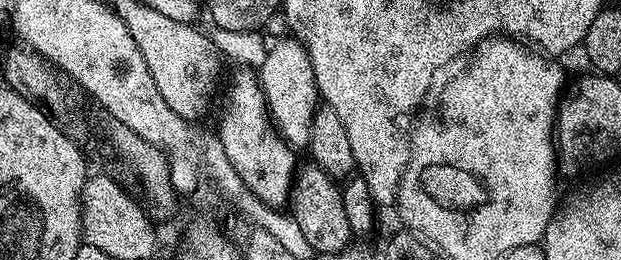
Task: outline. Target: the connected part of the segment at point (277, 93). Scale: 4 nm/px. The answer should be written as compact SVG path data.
M296 39L274 40L268 46L268 53L259 69L259 76L261 89L265 93L266 107L276 132L294 150L304 150L309 143L311 119L319 104L319 94L311 61L301 42Z

